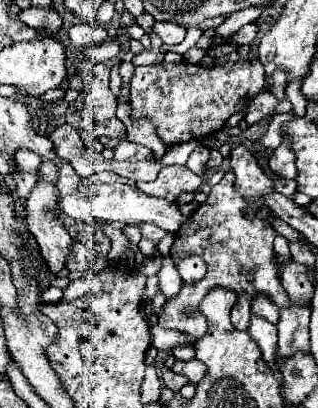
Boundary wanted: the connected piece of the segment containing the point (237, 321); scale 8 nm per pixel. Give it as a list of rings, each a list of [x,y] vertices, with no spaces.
[[[227,172],[225,178],[211,188],[207,200],[191,214],[191,224],[195,226],[195,230],[189,230],[187,226],[175,234],[175,240],[171,246],[171,258],[185,258],[191,254],[201,256],[207,264],[207,274],[203,280],[195,284],[183,284],[181,292],[175,298],[167,300],[163,312],[159,314],[161,328],[171,328],[193,338],[203,336],[205,334],[203,316],[199,316],[199,312],[185,314],[185,308],[195,308],[203,300],[203,296],[217,286],[229,288],[239,296],[239,304],[231,312],[231,320],[237,330],[249,328],[251,302],[259,294],[265,294],[271,302],[279,306],[279,310],[291,306],[287,300],[287,292],[283,292],[283,286],[279,284],[279,276],[275,272],[275,258],[273,258],[275,230],[269,226],[269,220],[267,220],[269,214],[267,210],[259,208],[259,214],[255,218],[249,218],[245,198],[239,196],[233,182],[235,182],[235,174]]]

